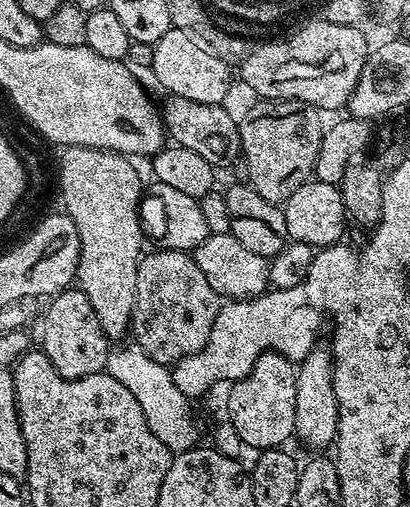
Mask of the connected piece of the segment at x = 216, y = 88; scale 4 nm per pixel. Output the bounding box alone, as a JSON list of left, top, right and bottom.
[151,29,232,105]

